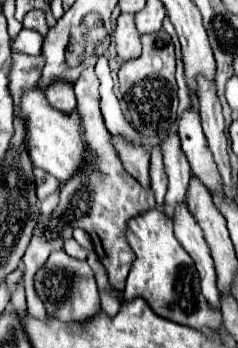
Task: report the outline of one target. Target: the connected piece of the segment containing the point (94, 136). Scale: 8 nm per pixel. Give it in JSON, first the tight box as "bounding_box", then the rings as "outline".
{"bounding_box":[23,68,155,320],"outline":[[[91,68],[85,70],[73,88],[75,88],[75,96],[77,96],[77,110],[79,110],[79,118],[81,118],[81,126],[83,126],[85,146],[87,146],[87,150],[91,150],[95,154],[95,162],[89,162],[83,170],[79,170],[79,174],[71,176],[65,182],[63,192],[61,192],[61,202],[49,216],[41,216],[41,220],[33,232],[33,238],[27,246],[27,252],[23,256],[23,264],[25,264],[23,282],[25,282],[25,292],[27,292],[27,312],[39,320],[45,320],[47,316],[45,316],[45,306],[39,300],[35,286],[33,286],[35,272],[39,268],[43,268],[43,264],[47,262],[47,258],[53,250],[63,250],[63,240],[69,238],[73,228],[83,228],[93,236],[93,240],[97,240],[95,242],[97,250],[99,250],[97,254],[109,274],[109,282],[117,292],[123,292],[131,262],[135,258],[125,240],[127,220],[155,206],[151,190],[143,190],[141,184],[135,178],[131,178],[131,174],[127,174],[127,170],[123,168],[123,164],[119,160],[115,146],[111,144],[111,134],[105,128],[105,120],[103,120],[101,106],[99,106],[99,80],[97,80],[95,72]]]}

